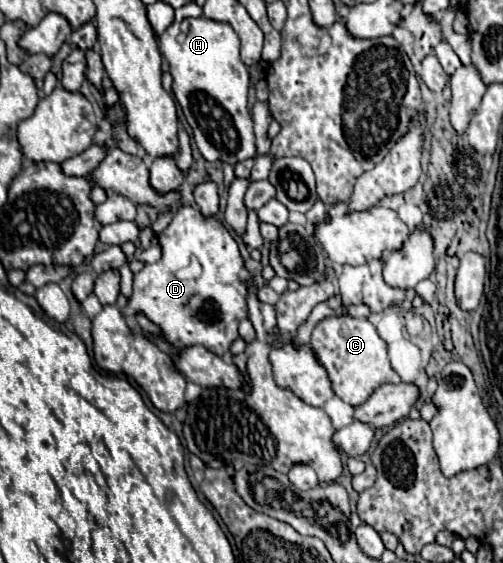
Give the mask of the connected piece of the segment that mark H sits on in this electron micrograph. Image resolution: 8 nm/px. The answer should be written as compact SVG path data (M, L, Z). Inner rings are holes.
M184 18L160 36L160 52L170 64L172 92L192 128L196 146L208 162L238 164L256 158L254 120L248 110L250 78L240 60L240 38L232 26L208 18Z

